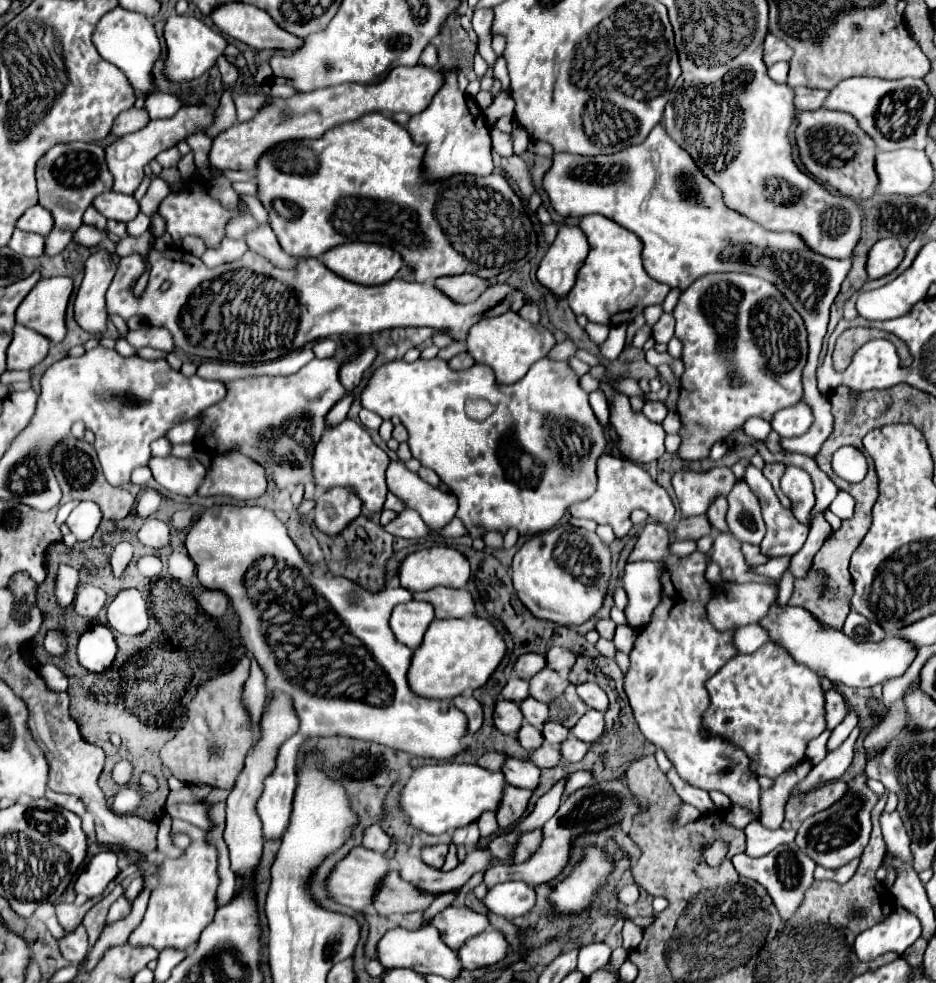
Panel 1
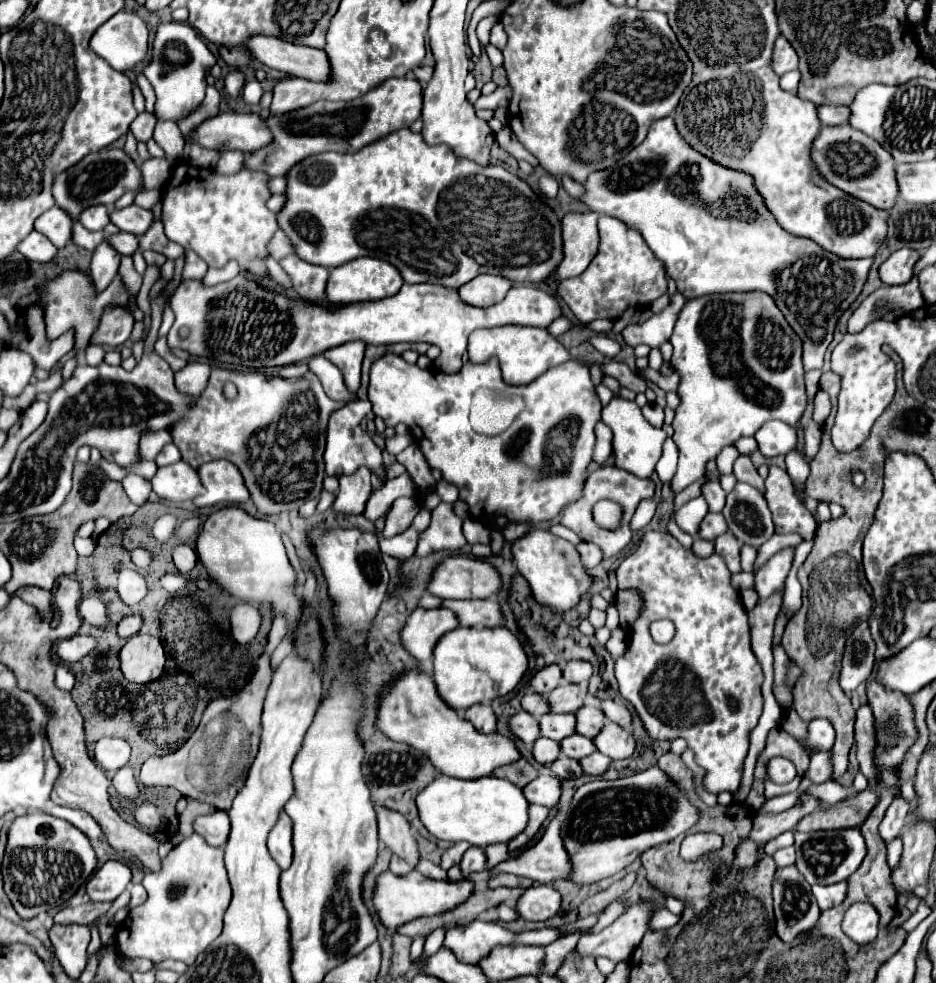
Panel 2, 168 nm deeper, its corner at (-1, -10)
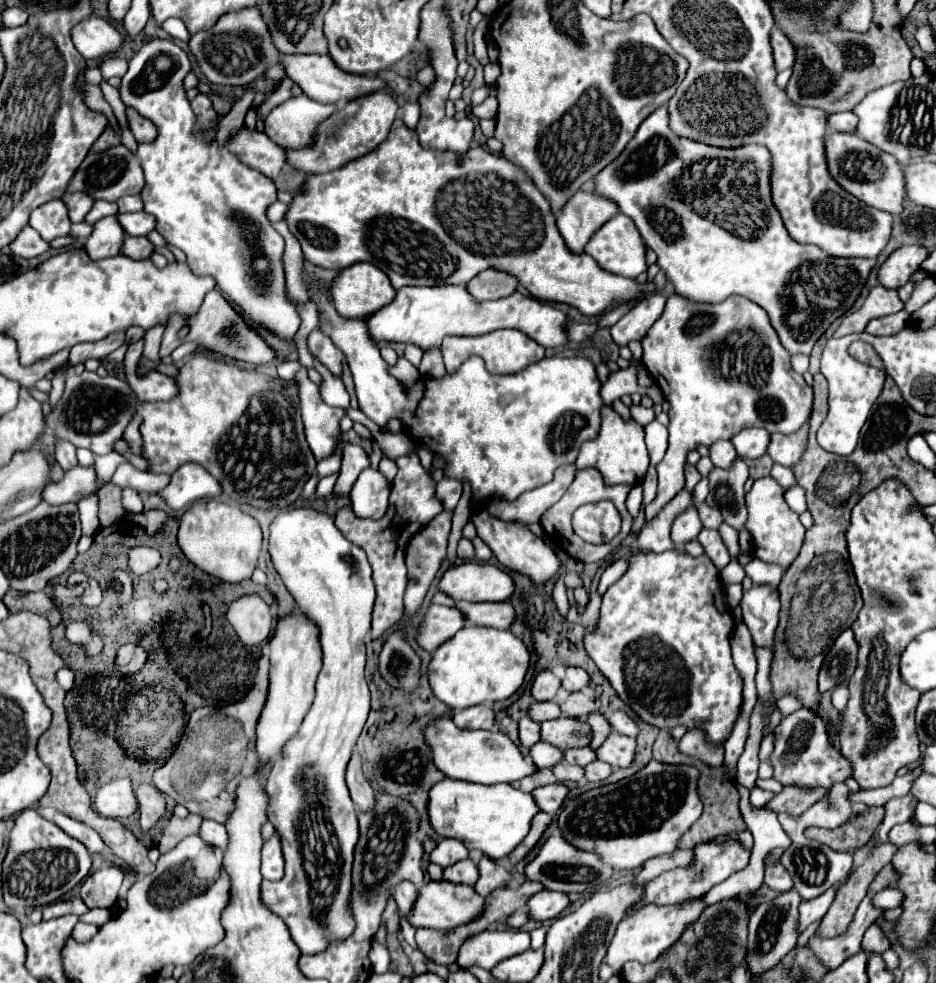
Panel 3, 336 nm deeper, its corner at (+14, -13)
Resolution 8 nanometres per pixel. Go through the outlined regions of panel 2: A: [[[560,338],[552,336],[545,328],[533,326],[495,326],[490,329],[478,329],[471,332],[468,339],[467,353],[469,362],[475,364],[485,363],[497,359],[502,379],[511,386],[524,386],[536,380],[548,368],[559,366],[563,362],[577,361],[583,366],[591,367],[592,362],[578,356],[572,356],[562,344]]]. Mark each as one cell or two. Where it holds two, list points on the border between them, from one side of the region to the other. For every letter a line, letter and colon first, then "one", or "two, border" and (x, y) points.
A: one

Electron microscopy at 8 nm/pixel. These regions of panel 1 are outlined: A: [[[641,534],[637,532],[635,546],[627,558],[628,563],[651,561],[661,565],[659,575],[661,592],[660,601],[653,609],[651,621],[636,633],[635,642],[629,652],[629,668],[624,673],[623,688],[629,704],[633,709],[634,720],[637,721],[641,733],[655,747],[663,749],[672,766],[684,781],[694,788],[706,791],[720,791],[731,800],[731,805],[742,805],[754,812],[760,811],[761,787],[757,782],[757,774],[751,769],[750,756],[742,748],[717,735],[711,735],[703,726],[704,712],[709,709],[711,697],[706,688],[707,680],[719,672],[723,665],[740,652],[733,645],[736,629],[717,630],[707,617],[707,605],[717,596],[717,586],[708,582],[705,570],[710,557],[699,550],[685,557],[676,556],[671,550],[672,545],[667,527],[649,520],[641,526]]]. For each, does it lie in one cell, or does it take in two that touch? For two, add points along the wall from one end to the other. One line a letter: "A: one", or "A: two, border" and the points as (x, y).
A: one

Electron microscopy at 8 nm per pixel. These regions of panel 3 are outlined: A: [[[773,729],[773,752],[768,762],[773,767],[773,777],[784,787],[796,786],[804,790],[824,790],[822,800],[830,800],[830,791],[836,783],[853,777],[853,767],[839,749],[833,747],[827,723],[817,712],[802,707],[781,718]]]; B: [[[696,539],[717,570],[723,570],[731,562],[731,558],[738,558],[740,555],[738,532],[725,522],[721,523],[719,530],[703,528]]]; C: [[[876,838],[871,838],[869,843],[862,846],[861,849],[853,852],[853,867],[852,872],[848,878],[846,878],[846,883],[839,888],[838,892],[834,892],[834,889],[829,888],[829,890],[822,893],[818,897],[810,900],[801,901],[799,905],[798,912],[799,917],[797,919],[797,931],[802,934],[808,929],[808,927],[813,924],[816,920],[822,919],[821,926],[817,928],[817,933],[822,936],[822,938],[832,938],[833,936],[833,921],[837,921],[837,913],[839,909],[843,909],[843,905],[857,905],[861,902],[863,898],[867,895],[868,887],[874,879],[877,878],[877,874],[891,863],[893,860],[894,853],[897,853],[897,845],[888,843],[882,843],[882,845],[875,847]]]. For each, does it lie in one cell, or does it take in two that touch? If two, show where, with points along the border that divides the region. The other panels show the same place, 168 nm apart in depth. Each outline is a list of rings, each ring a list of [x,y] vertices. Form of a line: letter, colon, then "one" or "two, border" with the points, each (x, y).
A: one
B: two, border (719, 530), (720, 537), (732, 557)
C: two, border (836, 892), (829, 905), (822, 918)

